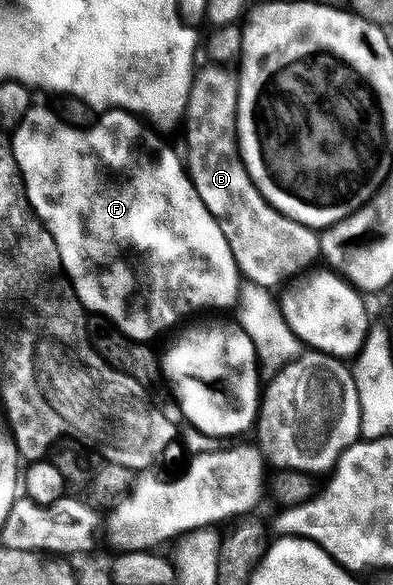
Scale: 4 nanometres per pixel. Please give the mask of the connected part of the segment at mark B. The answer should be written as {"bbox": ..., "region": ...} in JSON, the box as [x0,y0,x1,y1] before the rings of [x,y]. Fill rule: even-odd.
{"bbox":[186,65,321,289],"region":[[[215,65],[201,70],[192,82],[192,92],[188,102],[186,128],[188,127],[188,159],[186,155],[186,170],[192,179],[202,205],[220,222],[222,233],[234,253],[234,261],[240,268],[241,276],[249,283],[269,289],[280,289],[289,281],[305,274],[313,266],[317,258],[321,258],[320,235],[313,228],[302,225],[280,211],[275,211],[262,197],[252,180],[249,164],[236,163],[237,155],[242,151],[232,151],[232,111],[238,113],[239,82],[231,70]]]}

